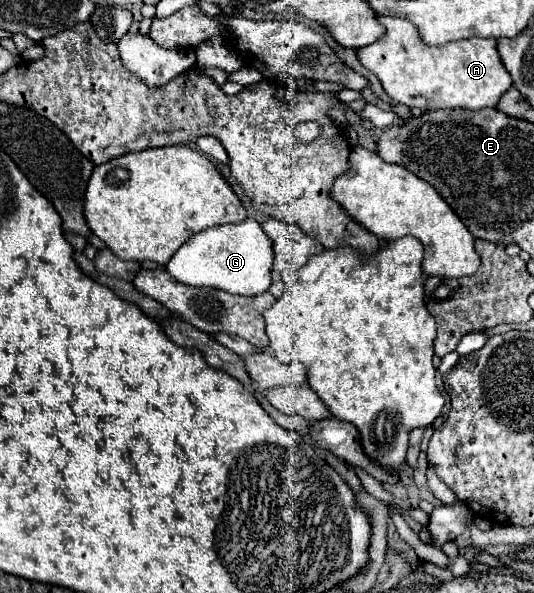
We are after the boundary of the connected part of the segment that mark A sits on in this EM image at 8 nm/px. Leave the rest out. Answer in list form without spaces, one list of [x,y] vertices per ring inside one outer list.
[[[379,16],[379,22],[387,28],[385,36],[361,48],[357,56],[361,64],[381,80],[387,96],[397,104],[421,110],[495,108],[503,92],[513,84],[501,62],[495,38],[469,38],[431,48],[419,40],[419,32],[409,20]]]

